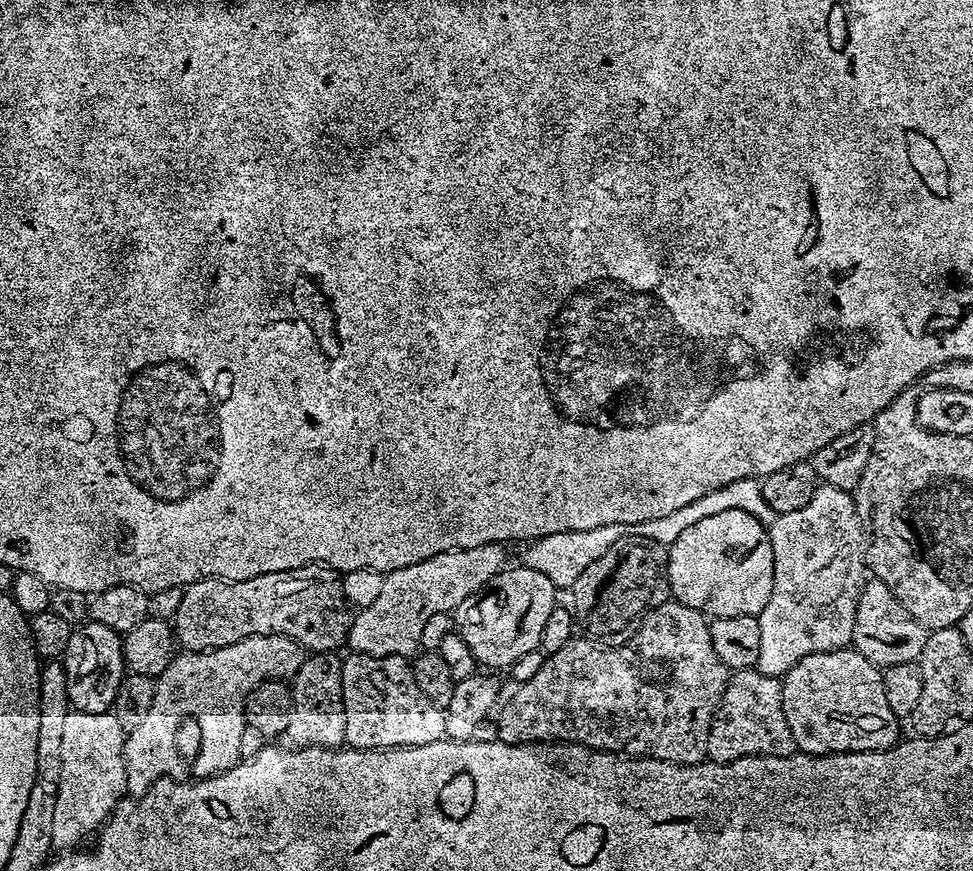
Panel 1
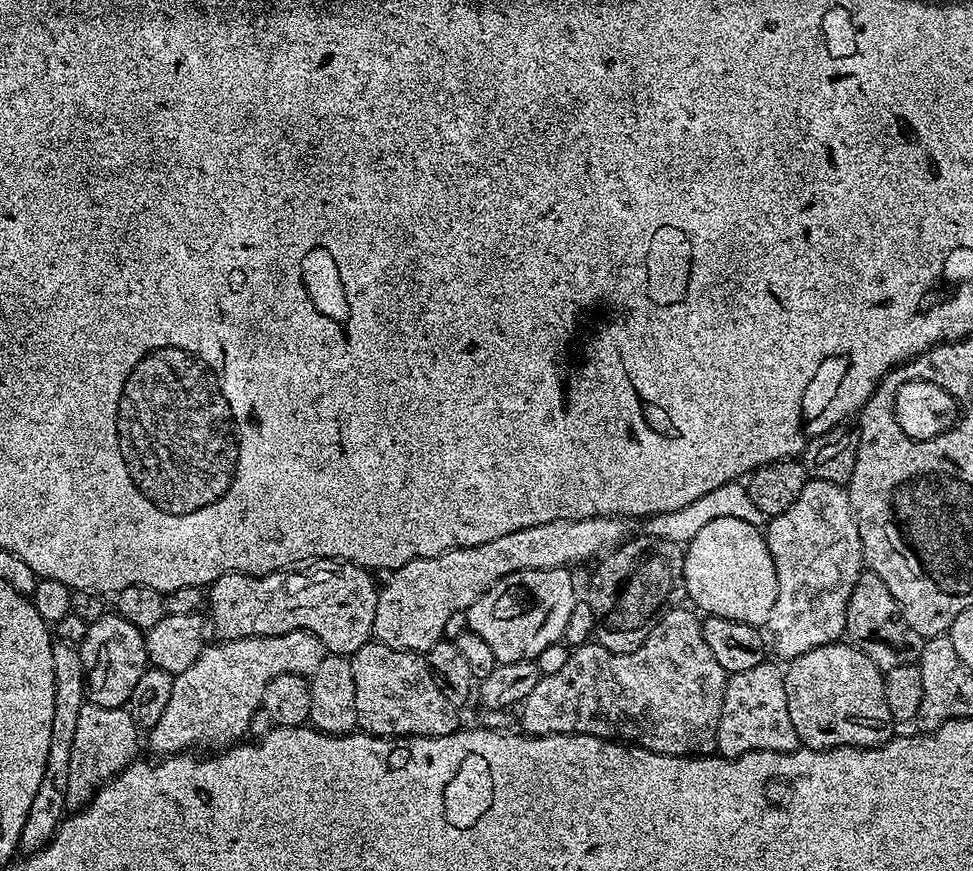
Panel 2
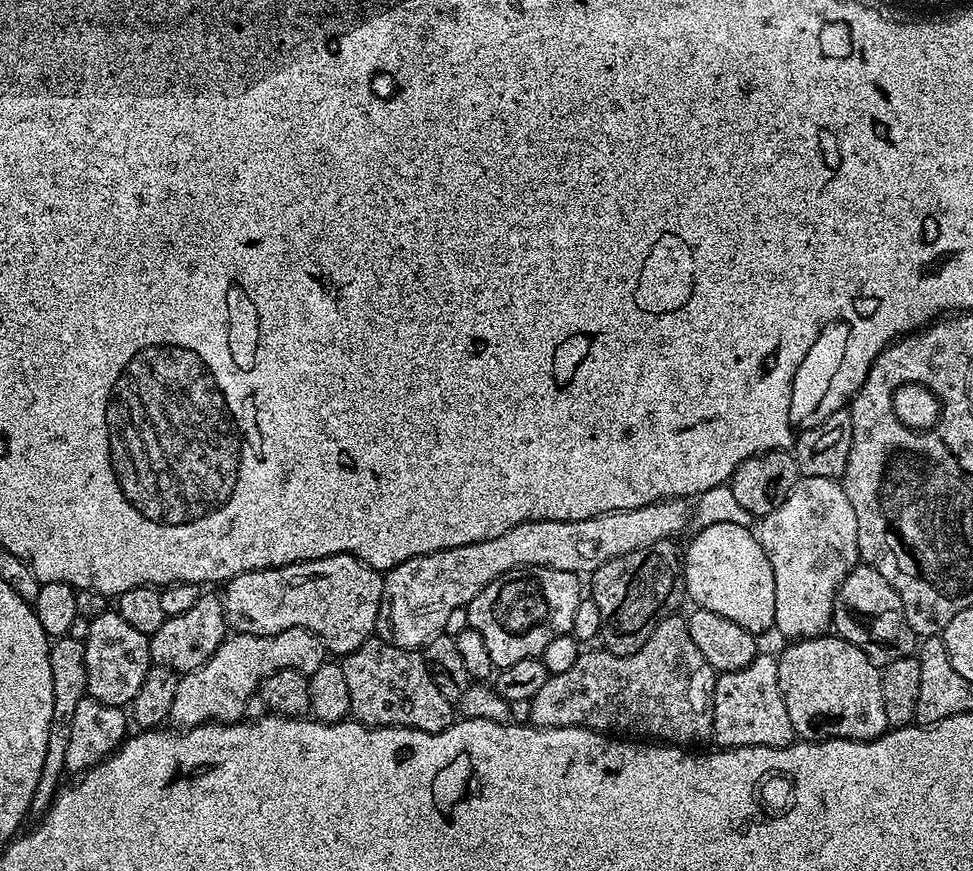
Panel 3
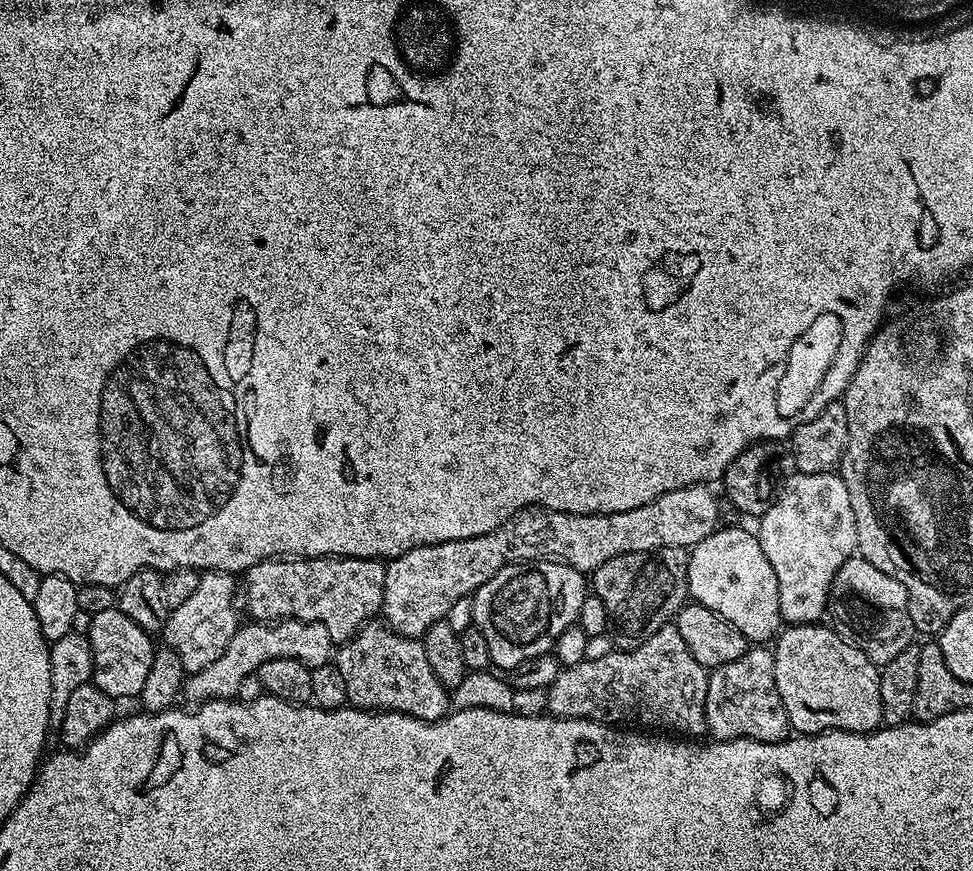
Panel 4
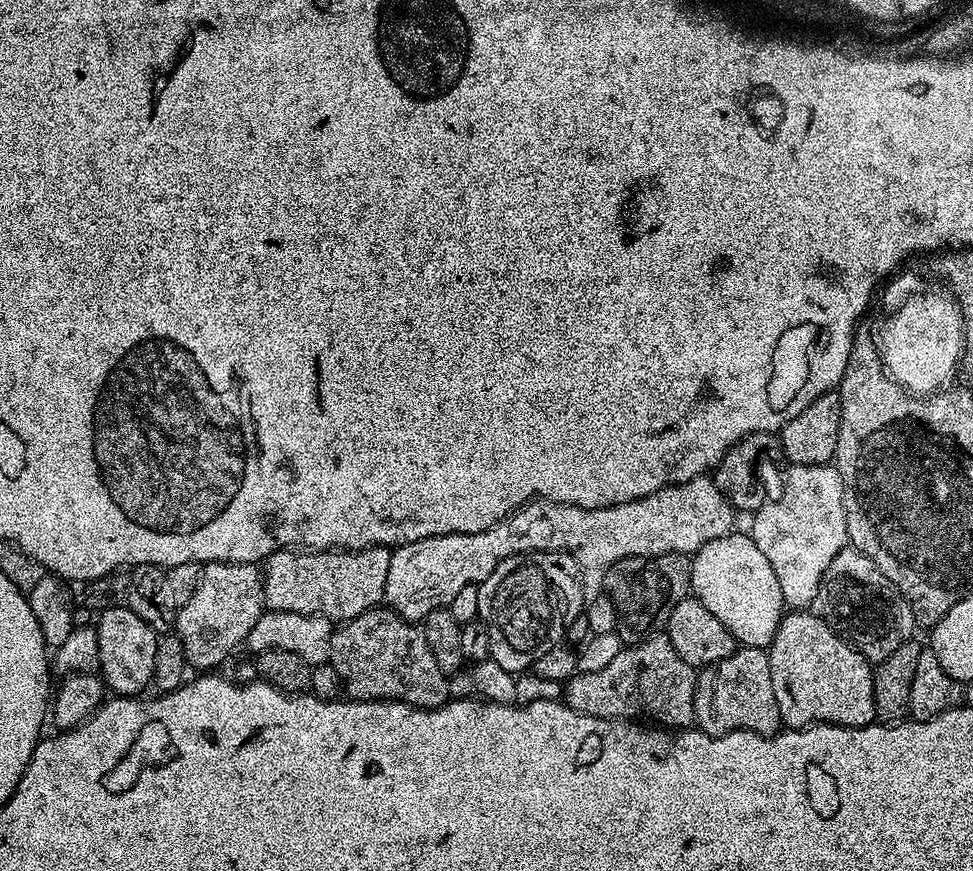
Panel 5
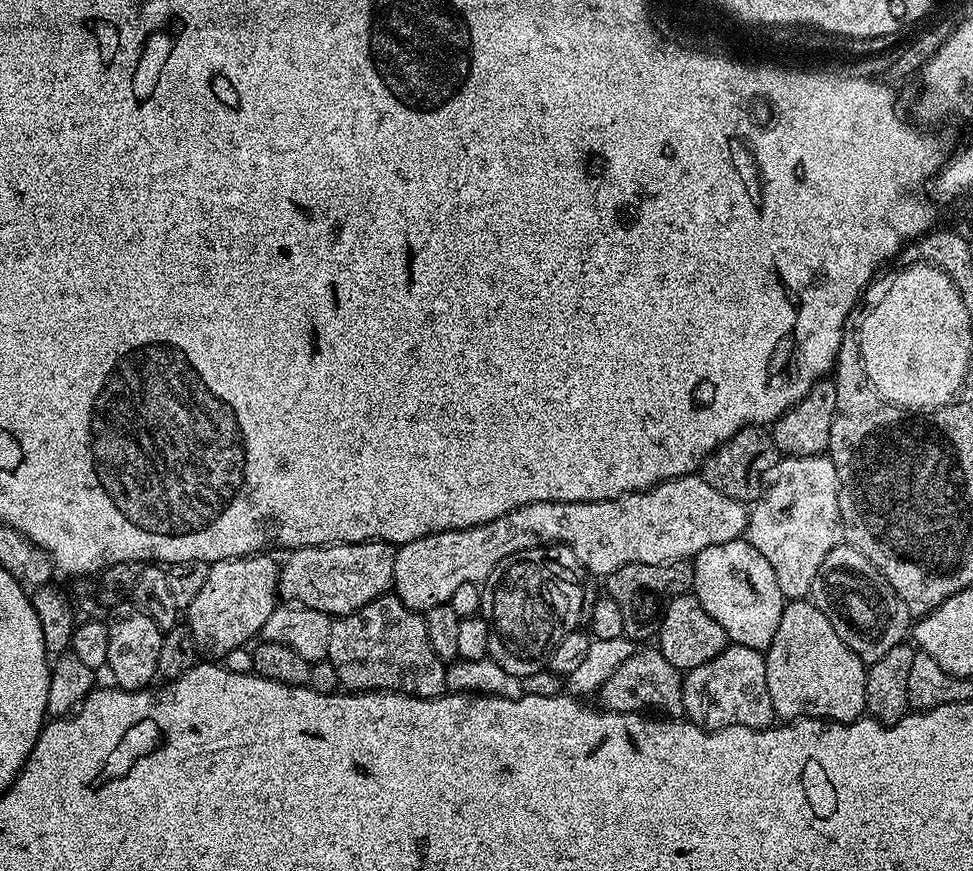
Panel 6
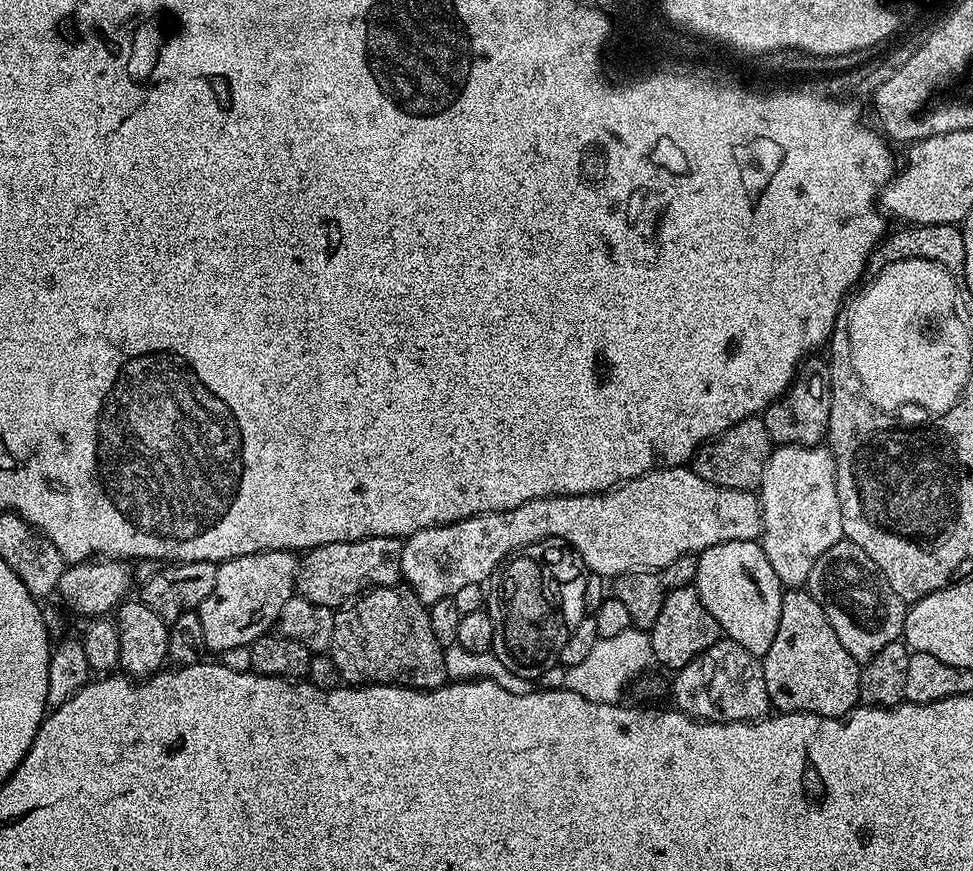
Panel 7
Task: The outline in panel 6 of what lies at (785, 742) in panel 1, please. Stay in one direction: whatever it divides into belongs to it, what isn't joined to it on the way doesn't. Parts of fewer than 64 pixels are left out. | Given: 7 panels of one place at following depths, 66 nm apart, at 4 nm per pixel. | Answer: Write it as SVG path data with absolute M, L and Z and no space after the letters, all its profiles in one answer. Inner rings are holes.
M729 643L728 647L710 658L710 662L687 669L682 679L683 715L707 732L717 732L730 726L770 728L777 719L774 702L770 702L770 690L766 686L764 653L750 646Z

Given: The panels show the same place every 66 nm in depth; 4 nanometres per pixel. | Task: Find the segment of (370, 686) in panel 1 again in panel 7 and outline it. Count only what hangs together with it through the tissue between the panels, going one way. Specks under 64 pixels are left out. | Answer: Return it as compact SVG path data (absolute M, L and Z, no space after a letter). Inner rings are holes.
M407 586L369 588L343 605L334 618L330 655L348 686L397 684L399 688L442 688L449 683L444 648L434 638L428 605Z

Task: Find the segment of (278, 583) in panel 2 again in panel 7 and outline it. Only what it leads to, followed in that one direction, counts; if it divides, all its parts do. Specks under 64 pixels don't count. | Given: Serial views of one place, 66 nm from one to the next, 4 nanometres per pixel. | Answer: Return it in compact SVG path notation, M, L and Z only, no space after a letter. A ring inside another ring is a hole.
M375 536L354 542L334 542L303 553L296 573L295 591L318 606L333 610L353 601L369 588L391 588L401 583L403 543L394 536Z

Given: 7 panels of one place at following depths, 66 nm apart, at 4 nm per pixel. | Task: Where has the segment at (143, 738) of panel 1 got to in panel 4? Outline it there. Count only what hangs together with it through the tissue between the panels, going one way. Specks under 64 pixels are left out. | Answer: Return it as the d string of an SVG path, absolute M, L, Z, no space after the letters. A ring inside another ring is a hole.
M277 620L275 622L248 622L230 638L226 654L218 662L210 662L206 670L191 673L184 681L183 695L195 702L230 700L239 694L239 686L247 675L255 673L266 662L276 658L305 661L309 668L321 668L334 656L334 641L324 624L306 624L303 620Z

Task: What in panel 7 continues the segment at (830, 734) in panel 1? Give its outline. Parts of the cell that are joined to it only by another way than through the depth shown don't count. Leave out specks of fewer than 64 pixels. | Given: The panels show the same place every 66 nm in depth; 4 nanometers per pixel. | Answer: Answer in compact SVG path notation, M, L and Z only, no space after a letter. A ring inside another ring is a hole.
M807 590L785 591L778 634L774 634L774 643L762 657L762 663L768 702L777 713L809 712L843 718L861 703L861 665L838 642L830 618L826 618L822 606L814 602Z

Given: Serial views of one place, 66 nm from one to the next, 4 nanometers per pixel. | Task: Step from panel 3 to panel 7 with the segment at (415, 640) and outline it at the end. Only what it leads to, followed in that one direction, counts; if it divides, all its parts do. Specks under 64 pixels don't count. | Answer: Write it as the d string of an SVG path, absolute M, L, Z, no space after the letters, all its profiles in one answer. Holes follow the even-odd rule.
M657 466L651 472L646 472L644 475L626 480L623 484L606 492L595 492L592 496L543 496L537 500L526 502L522 506L514 506L505 512L484 512L480 516L471 516L465 520L459 520L453 524L443 524L437 528L427 528L426 530L418 530L413 536L407 537L403 541L404 549L402 550L402 562L400 563L400 574L403 583L411 588L415 596L420 599L423 604L433 604L439 600L451 598L454 594L458 594L458 590L462 590L462 586L470 586L471 584L483 585L485 581L491 577L492 573L508 559L514 552L519 552L520 549L528 544L543 544L545 542L559 542L572 549L582 558L585 569L589 573L597 572L600 576L609 576L615 578L622 576L626 572L638 572L641 570L659 570L670 566L678 558L689 554L699 554L705 552L710 546L718 546L722 542L738 542L739 540L755 540L759 541L762 536L760 526L760 502L752 492L743 492L742 490L730 490L729 488L719 488L710 482L706 482L697 472L693 472L688 466Z

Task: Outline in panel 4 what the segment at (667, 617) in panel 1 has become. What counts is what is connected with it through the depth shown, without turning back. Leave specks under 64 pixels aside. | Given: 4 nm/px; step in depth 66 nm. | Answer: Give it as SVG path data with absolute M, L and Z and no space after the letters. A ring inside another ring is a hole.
M675 623L663 624L642 646L627 650L613 650L597 660L584 659L577 665L561 667L558 678L546 690L547 711L562 720L597 720L600 724L613 726L636 726L675 734L680 738L700 738L708 731L706 722L706 686L709 669L703 668L690 654L690 646L678 634Z

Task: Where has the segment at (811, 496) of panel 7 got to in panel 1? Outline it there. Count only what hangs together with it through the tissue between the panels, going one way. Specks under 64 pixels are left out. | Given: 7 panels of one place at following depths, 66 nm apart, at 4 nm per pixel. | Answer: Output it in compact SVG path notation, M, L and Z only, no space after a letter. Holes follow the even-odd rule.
M820 484L802 510L777 515L768 528L768 537L774 554L774 590L758 617L762 647L755 668L767 676L783 678L810 654L833 652L851 645L854 614L866 579L853 493Z

